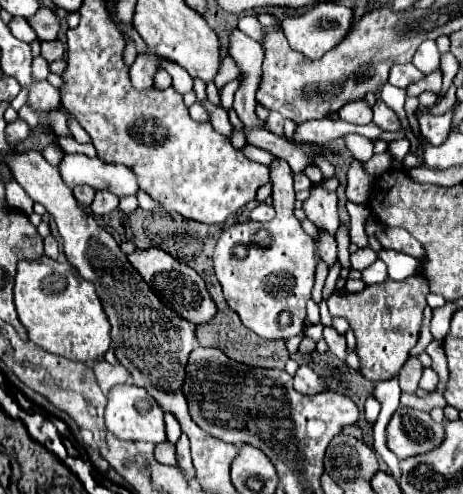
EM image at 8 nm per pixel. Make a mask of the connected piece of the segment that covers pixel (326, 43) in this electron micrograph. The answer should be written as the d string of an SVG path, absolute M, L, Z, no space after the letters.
M320 3L300 17L284 19L282 27L292 49L304 53L310 59L320 59L324 53L328 53L330 49L334 49L336 45L344 41L348 29L352 27L352 19L354 19L354 13L350 7L340 5L340 3Z

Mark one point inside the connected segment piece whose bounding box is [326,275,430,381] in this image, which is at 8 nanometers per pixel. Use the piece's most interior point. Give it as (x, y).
(386, 317)

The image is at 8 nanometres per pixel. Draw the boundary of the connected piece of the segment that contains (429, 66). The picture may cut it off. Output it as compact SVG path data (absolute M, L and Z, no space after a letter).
M424 41L424 43L418 47L412 63L414 63L424 75L436 71L436 69L440 67L440 53L438 53L436 43L434 43L434 41Z

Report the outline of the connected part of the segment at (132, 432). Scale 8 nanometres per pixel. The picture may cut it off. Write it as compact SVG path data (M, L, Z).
M116 385L108 393L108 403L104 411L106 427L118 439L126 441L148 441L148 443L162 443L166 441L166 425L164 425L164 411L160 409L158 401L146 393L146 389L138 385Z

